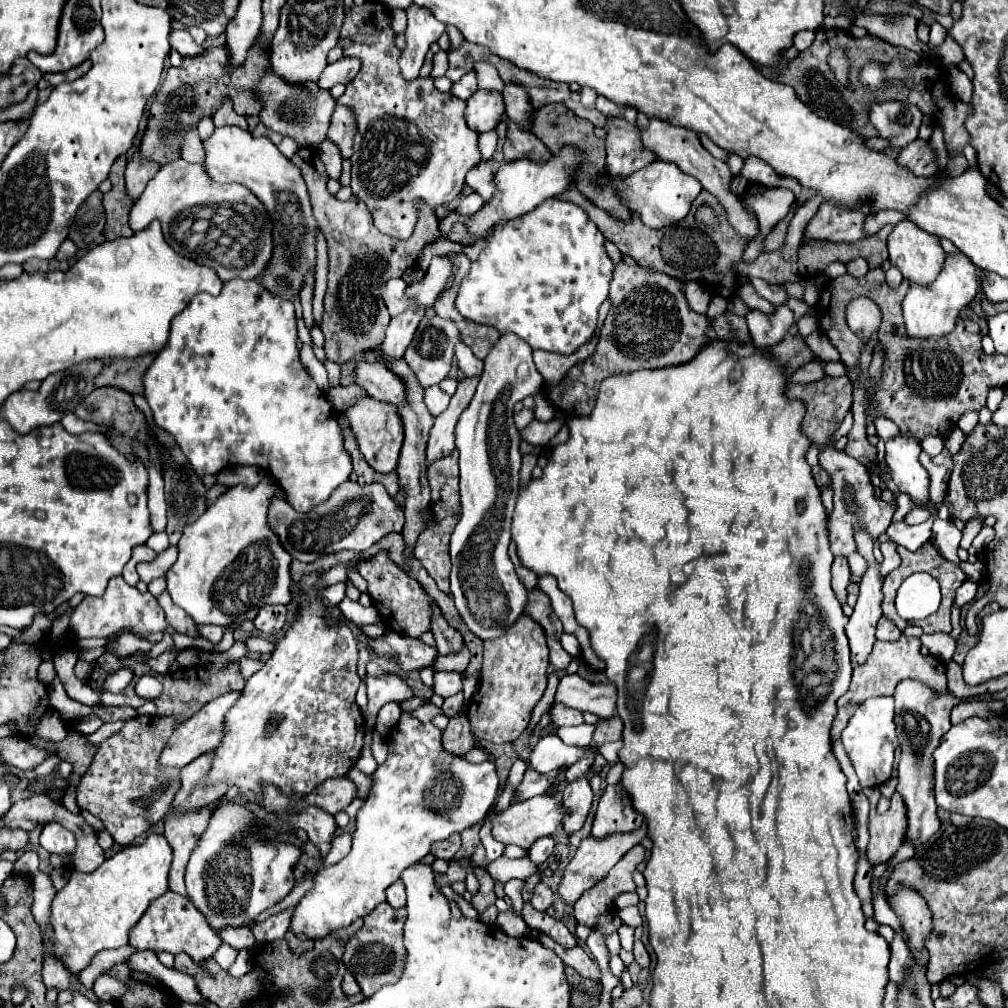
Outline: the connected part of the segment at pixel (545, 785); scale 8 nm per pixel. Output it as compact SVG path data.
M533 768L527 770L521 786L519 786L517 792L515 792L515 800L527 800L527 798L531 798L531 796L545 794L545 792L553 786L555 778L557 778L559 774L563 774L565 770L567 770L567 768L559 768L557 772L549 772L549 774L533 772Z

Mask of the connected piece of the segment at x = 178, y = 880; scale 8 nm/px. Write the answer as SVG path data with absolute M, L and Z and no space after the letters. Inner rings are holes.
M215 800L203 808L195 808L193 812L185 812L185 816L181 816L181 812L177 812L177 816L165 816L165 836L175 854L173 864L171 864L171 874L169 874L169 886L177 894L187 896L185 880L183 880L185 866L189 862L189 856L191 856L197 840L205 832L207 820L217 804L219 804L219 800Z

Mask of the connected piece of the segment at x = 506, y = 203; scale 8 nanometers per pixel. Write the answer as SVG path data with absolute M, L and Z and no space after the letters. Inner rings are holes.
M563 148L561 154L553 154L547 162L531 162L531 160L517 160L513 164L501 164L495 176L497 192L491 198L489 204L485 204L473 218L473 222L467 224L469 232L475 236L475 242L479 238L487 236L489 228L495 228L497 224L511 220L515 216L527 214L533 208L537 208L547 198L553 198L561 192L565 192L569 180L573 180L571 172L579 166L579 154L571 148Z

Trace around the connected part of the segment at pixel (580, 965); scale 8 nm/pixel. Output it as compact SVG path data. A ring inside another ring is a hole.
M537 934L537 940L541 940L543 944L547 944L549 948L553 948L567 966L575 968L583 978L593 978L593 980L599 980L601 978L601 970L599 966L589 958L589 954L581 948L581 946L575 946L575 948L561 948L561 944L555 944L551 938L547 938L545 934Z

